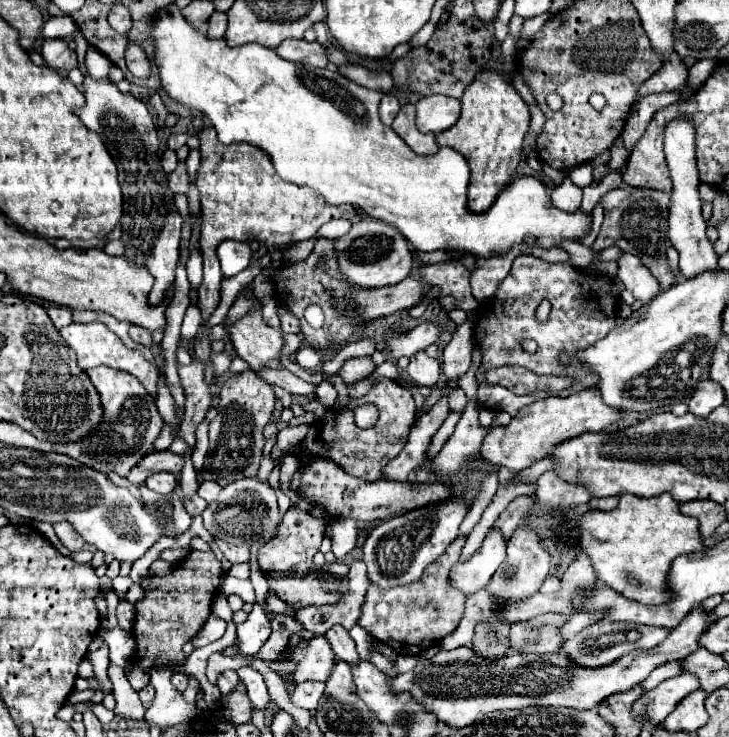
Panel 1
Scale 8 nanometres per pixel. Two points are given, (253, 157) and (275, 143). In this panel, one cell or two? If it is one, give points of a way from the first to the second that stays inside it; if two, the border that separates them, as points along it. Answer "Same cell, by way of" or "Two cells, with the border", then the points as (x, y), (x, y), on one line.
Two cells, with the border (209, 125), (216, 130), (221, 144), (249, 143), (255, 145), (269, 155), (281, 180), (318, 192), (328, 203)

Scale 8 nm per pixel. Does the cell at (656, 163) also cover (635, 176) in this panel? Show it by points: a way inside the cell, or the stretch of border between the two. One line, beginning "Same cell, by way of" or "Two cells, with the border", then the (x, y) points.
Same cell, by way of (646, 168)

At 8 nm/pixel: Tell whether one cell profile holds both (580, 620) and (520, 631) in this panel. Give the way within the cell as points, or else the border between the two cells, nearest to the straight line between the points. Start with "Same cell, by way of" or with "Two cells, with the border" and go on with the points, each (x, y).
Two cells, with the border (564, 640), (564, 638), (558, 633), (558, 630), (560, 627), (562, 627), (562, 625), (568, 622), (568, 620), (570, 619), (569, 616)

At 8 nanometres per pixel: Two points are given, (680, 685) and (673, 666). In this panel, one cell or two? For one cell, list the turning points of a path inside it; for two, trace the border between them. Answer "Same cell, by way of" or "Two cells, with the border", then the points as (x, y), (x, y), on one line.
Two cells, with the border (646, 691), (652, 690), (653, 688), (656, 688), (659, 684), (661, 684), (661, 682), (664, 682), (669, 678), (681, 675), (684, 672)

